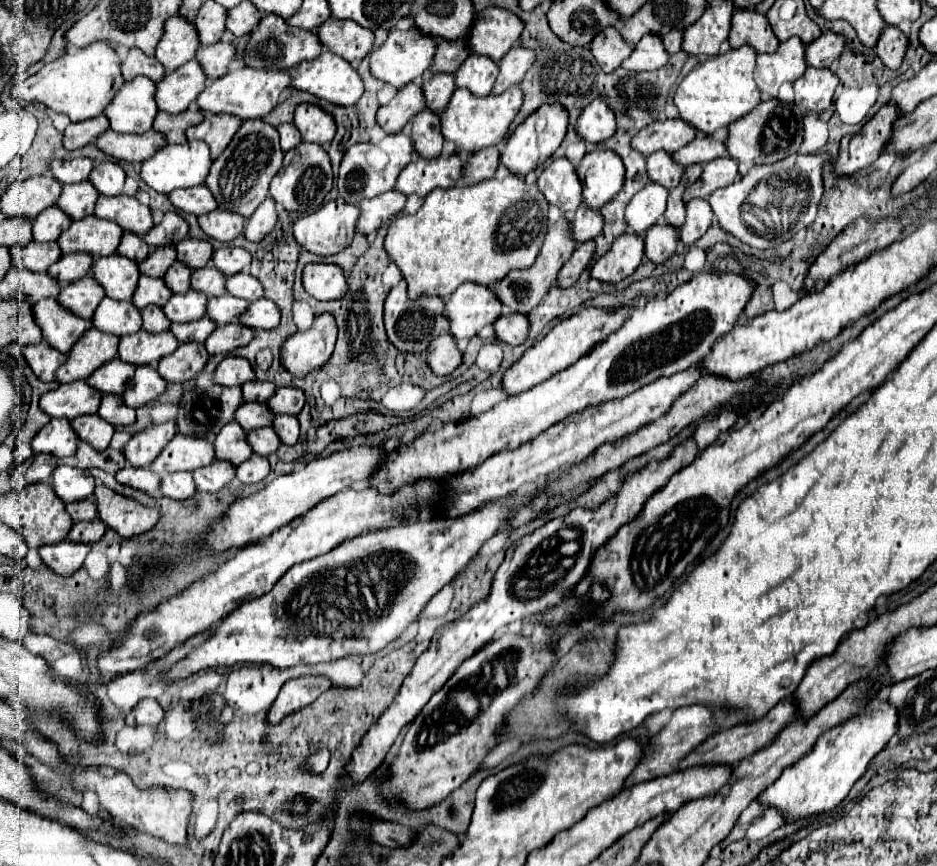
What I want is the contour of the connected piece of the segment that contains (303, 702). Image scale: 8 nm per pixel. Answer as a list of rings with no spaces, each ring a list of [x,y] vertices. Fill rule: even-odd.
[[[299,676],[291,678],[279,690],[277,700],[267,712],[267,724],[279,724],[287,714],[297,712],[303,706],[309,706],[331,686],[327,676]]]

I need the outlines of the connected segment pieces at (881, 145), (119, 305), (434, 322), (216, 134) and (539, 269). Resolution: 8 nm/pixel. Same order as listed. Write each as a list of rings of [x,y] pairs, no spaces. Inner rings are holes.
[[[887,102],[879,108],[879,112],[861,128],[859,134],[853,134],[849,144],[841,146],[839,156],[835,160],[835,170],[841,176],[851,176],[859,170],[869,168],[887,148],[889,136],[893,130],[893,122],[899,118],[893,104]]]
[[[103,298],[93,314],[93,326],[115,336],[135,334],[137,330],[141,330],[141,310],[137,310],[133,302]]]
[[[401,280],[397,286],[391,288],[385,300],[385,330],[389,336],[389,342],[397,346],[401,352],[425,352],[429,344],[439,336],[449,332],[449,318],[443,314],[445,300],[437,296],[421,296],[417,300],[411,300],[407,296],[405,280]]]
[[[207,114],[203,122],[187,130],[187,138],[205,140],[211,148],[211,158],[217,158],[231,142],[239,126],[241,126],[241,118],[233,118],[233,114]]]
[[[559,218],[547,232],[541,254],[537,254],[537,260],[533,266],[529,266],[527,270],[511,270],[501,282],[497,282],[493,286],[495,296],[509,306],[513,312],[529,312],[533,310],[541,298],[551,290],[551,286],[557,280],[557,274],[561,270],[561,266],[569,260],[569,254],[573,254],[577,242],[573,242],[573,234],[569,234],[569,226],[565,226],[565,218]]]

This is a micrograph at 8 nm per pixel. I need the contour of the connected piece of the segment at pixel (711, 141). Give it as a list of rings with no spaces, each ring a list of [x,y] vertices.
[[[699,134],[693,142],[689,142],[685,148],[677,150],[673,154],[673,158],[683,164],[683,166],[689,166],[689,164],[705,164],[705,162],[711,162],[719,156],[725,156],[727,150],[725,150],[725,142],[721,140],[715,140],[713,136],[709,134]]]

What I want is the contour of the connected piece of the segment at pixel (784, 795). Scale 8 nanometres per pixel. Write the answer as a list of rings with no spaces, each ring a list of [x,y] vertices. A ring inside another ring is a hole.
[[[883,688],[883,692],[869,704],[863,714],[825,732],[809,754],[789,766],[777,778],[777,782],[773,782],[763,794],[757,796],[757,802],[779,810],[785,824],[799,822],[821,812],[831,812],[845,800],[851,786],[863,776],[871,758],[883,750],[887,740],[897,732],[897,726],[897,710],[887,704],[887,692]]]

